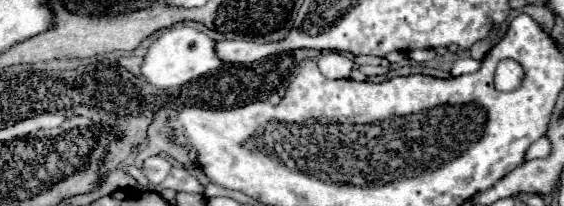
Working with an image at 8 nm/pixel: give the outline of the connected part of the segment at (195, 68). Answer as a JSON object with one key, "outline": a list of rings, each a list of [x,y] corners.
{"outline":[[[180,26],[174,30],[166,30],[166,34],[162,34],[150,46],[150,50],[144,58],[144,64],[142,64],[142,76],[156,88],[172,88],[172,86],[182,86],[200,76],[206,76],[206,74],[218,70],[220,64],[222,62],[216,58],[212,38],[208,38],[200,30]]]}

